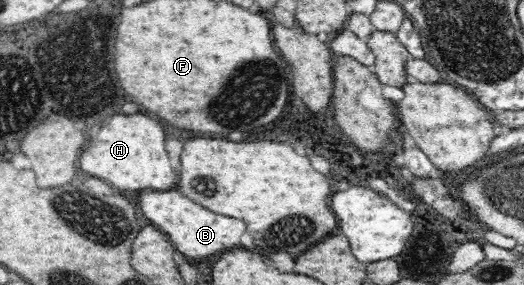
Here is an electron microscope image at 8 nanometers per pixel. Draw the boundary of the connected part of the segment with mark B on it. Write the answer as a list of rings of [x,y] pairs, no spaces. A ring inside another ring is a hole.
[[[176,188],[166,191],[140,191],[136,194],[138,194],[136,198],[138,198],[140,214],[145,222],[166,233],[175,248],[187,257],[215,259],[222,252],[234,246],[241,246],[240,238],[246,232],[246,224],[242,220],[216,214],[194,202]]]

